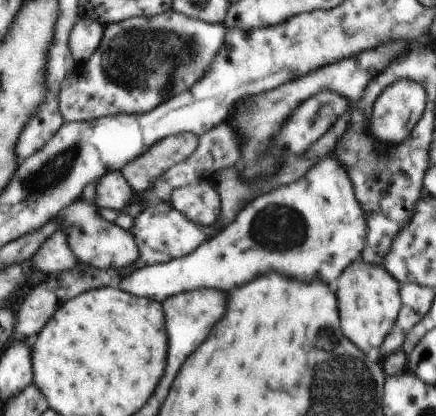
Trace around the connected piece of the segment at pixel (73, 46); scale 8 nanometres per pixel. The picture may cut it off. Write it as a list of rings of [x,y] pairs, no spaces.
[[[77,16],[68,40],[69,50],[75,62],[86,61],[97,50],[104,30],[105,26],[99,21]]]

